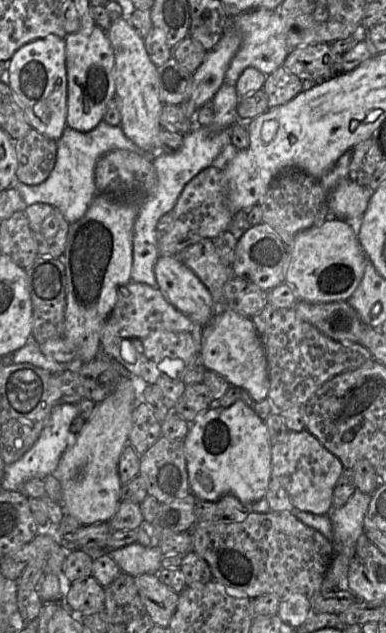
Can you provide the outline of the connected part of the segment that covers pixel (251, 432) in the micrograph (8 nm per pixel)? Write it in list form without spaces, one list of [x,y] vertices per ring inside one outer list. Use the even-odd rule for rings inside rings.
[[[237,401],[228,408],[211,408],[204,413],[199,414],[193,422],[190,423],[190,429],[183,440],[184,452],[187,462],[188,480],[191,493],[197,500],[216,502],[225,495],[233,495],[239,499],[243,505],[253,505],[266,497],[268,487],[272,478],[272,443],[266,420],[262,420],[257,413],[243,401]]]

